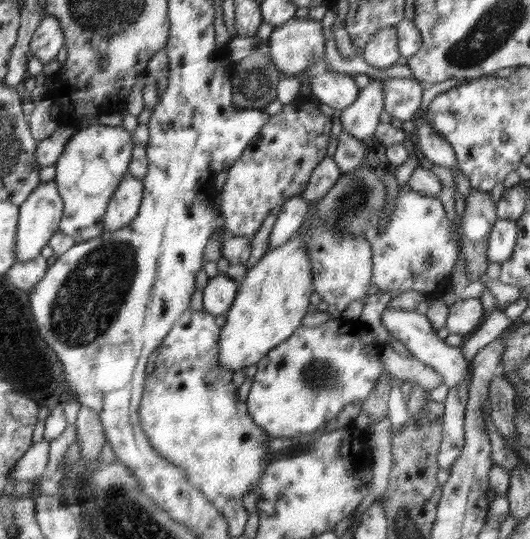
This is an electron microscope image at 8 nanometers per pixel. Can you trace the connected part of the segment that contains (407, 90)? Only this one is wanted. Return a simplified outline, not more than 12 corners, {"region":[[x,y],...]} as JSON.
{"region":[[386,79],[384,110],[413,120],[422,105],[416,79]]}

